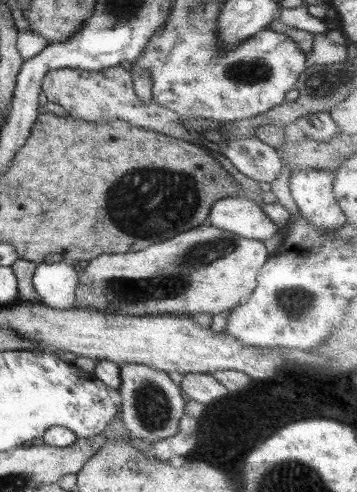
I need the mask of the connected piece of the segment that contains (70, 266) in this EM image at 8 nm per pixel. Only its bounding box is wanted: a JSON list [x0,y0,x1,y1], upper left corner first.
[32,258,78,309]

